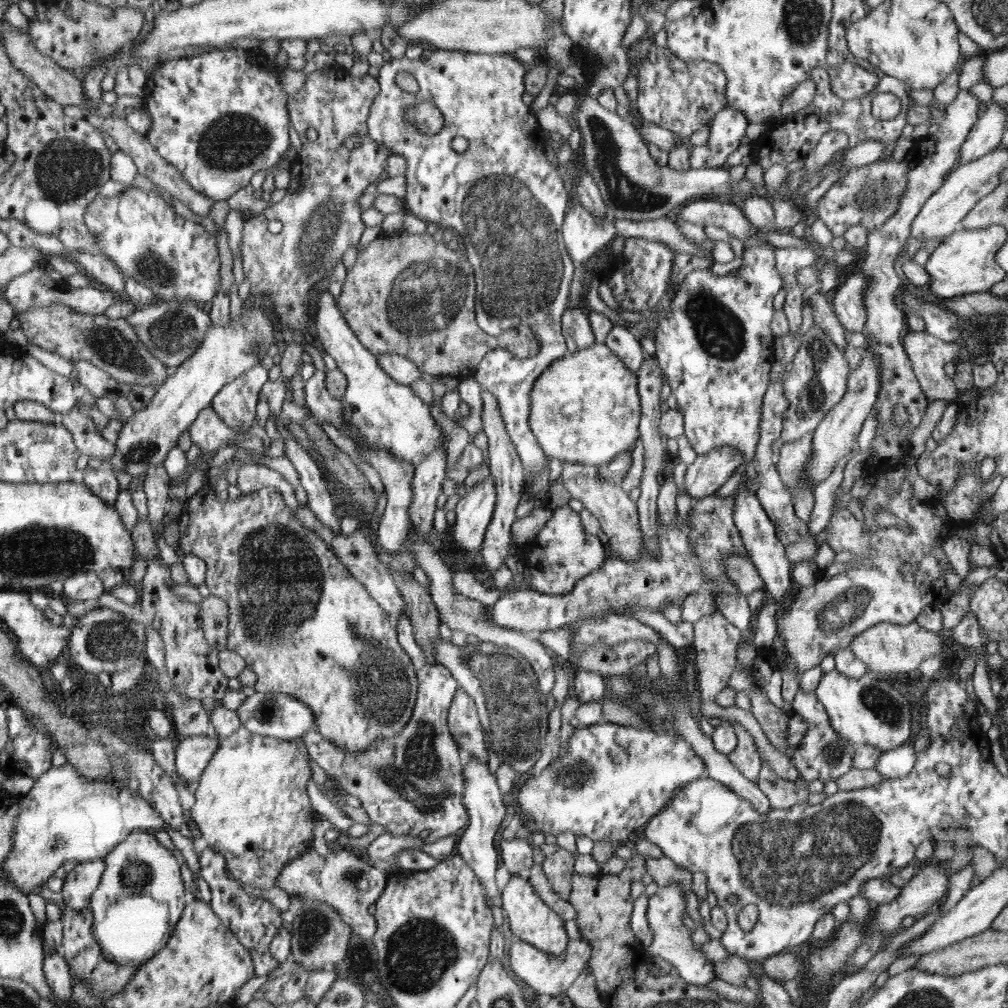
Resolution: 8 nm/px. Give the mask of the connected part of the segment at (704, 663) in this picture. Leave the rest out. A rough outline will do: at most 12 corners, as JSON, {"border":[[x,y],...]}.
{"border":[[718,608],[696,621],[698,690],[714,702],[742,632]]}

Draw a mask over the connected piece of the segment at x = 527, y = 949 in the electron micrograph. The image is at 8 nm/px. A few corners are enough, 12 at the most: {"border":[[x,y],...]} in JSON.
{"border":[[514,939],[508,962],[538,996],[565,994],[591,960],[568,942],[562,957]]}

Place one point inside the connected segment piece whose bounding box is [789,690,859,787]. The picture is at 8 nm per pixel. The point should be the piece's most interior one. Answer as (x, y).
(822, 754)

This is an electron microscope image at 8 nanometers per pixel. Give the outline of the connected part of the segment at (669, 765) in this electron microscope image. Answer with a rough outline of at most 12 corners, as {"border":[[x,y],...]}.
{"border":[[576,728],[512,808],[624,844],[707,764],[681,737]]}

